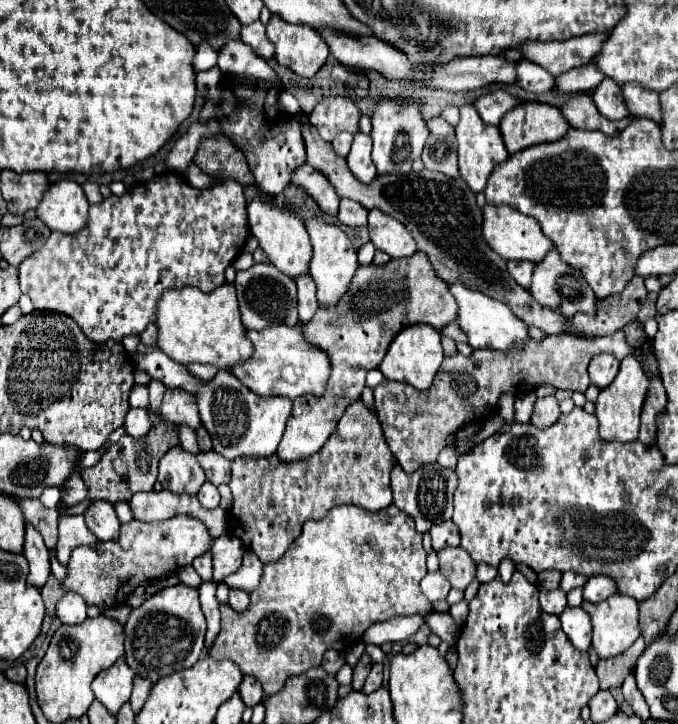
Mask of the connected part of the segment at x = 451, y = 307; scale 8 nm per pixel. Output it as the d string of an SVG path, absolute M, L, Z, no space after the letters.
M415 252L409 258L391 260L385 266L359 266L347 298L335 310L323 310L319 306L307 326L299 322L307 342L325 350L331 358L331 378L327 378L323 398L297 398L293 402L287 430L279 442L279 458L283 462L301 460L315 454L327 442L343 410L361 398L367 372L381 364L391 340L405 326L425 322L439 330L453 320L457 320L457 302L447 290L447 284L433 274L427 254Z

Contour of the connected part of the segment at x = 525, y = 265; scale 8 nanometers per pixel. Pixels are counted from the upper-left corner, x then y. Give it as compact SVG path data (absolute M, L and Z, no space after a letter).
M509 260L507 262L507 272L515 278L515 282L523 288L529 288L529 282L531 282L531 274L533 274L533 262L527 262L527 260Z

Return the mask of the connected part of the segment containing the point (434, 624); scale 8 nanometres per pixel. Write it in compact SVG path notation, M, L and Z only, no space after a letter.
M431 612L425 620L425 624L429 626L431 632L435 632L441 640L449 642L449 646L453 646L453 642L457 642L459 638L459 626L457 622L451 618L449 612Z

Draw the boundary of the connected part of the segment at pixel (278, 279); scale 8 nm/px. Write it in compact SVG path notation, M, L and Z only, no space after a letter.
M253 264L245 272L237 272L235 290L239 298L239 310L243 316L243 326L249 330L263 330L267 326L287 324L295 326L297 318L297 290L295 282L287 274L275 270L271 264Z

